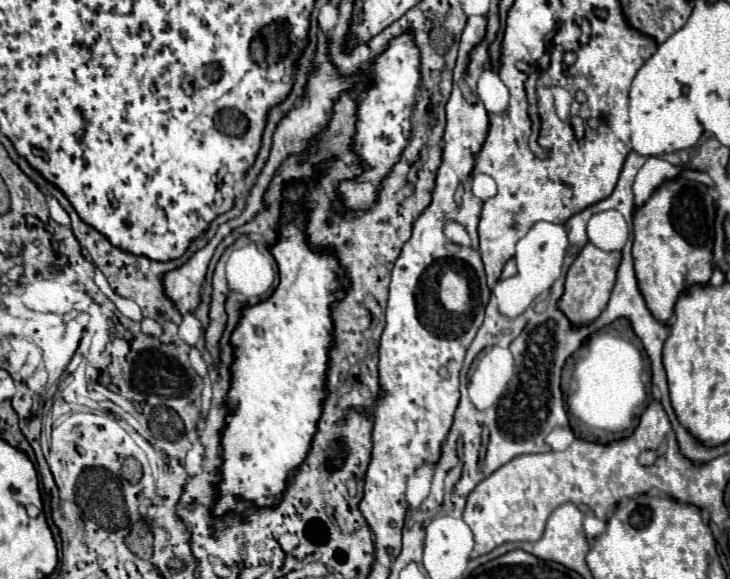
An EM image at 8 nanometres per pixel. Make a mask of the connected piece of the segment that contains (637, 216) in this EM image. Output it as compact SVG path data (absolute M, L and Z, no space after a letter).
M682 176L666 180L654 190L644 206L634 212L634 270L638 288L652 316L666 324L674 314L678 296L690 286L706 286L712 276L714 244L714 194L704 186Z

